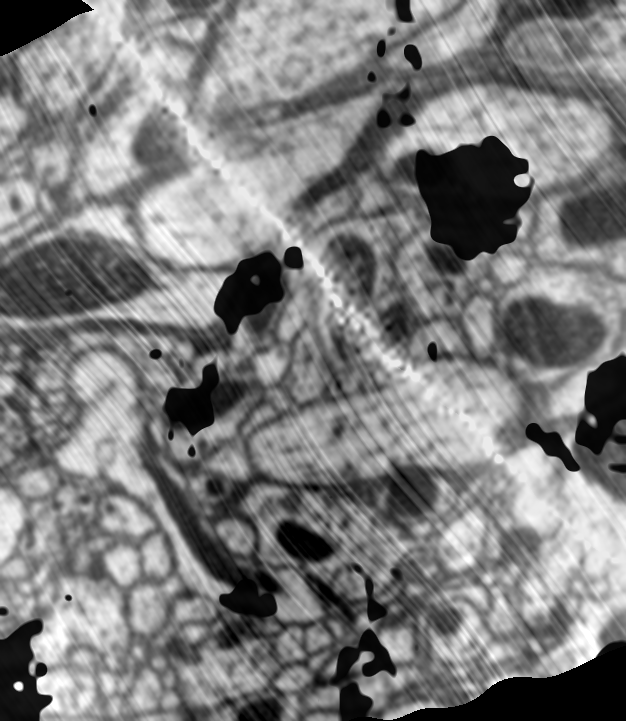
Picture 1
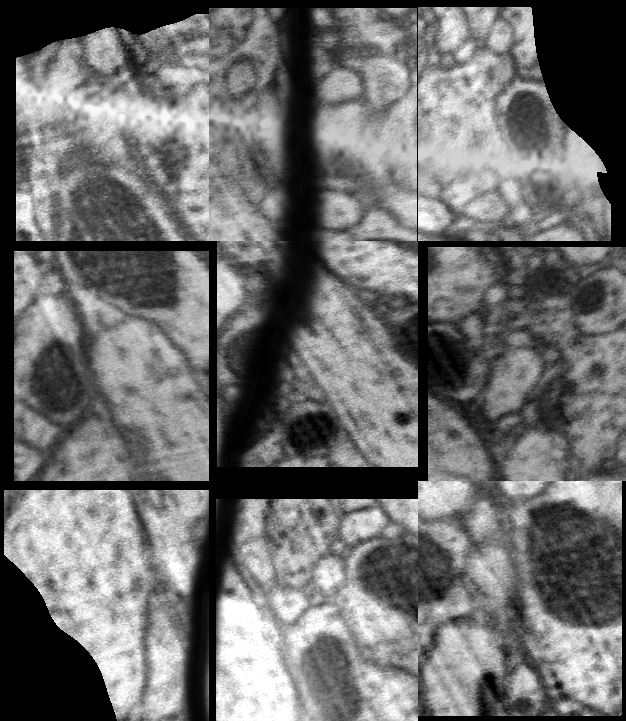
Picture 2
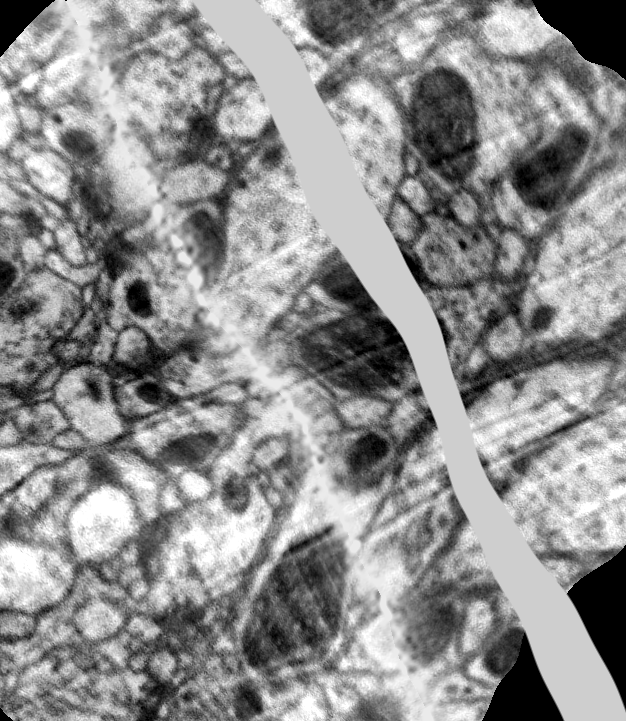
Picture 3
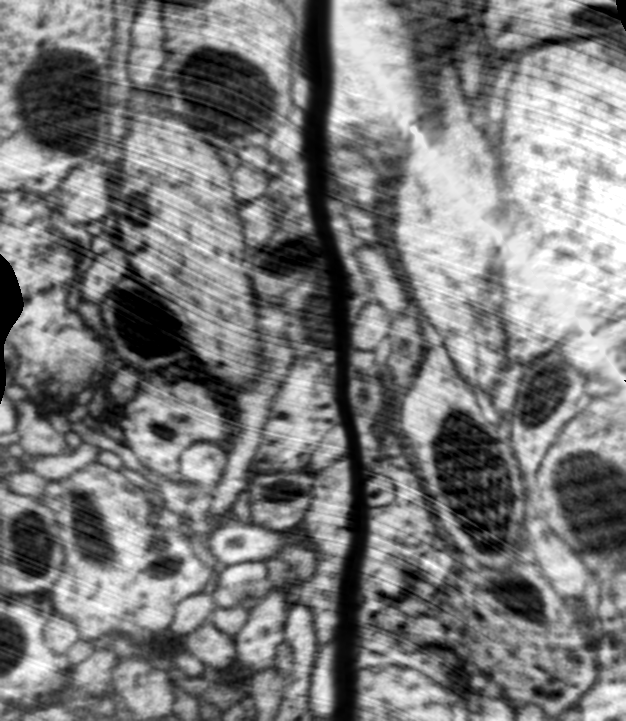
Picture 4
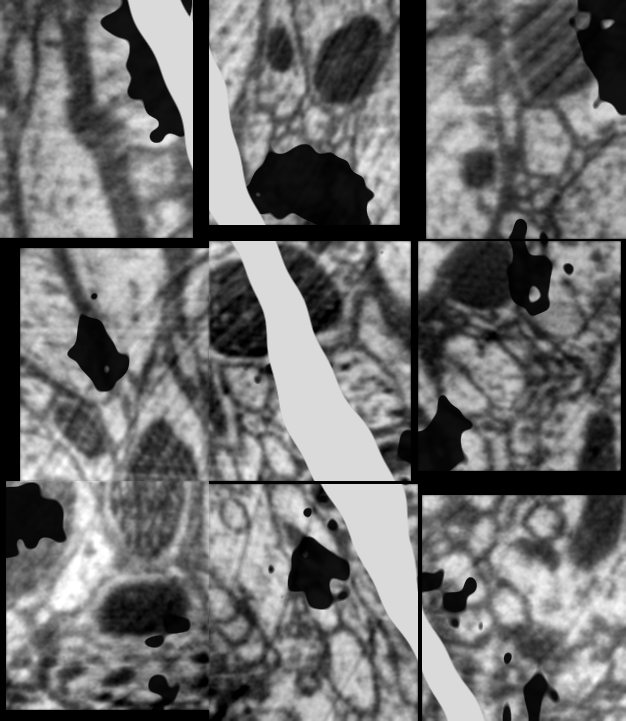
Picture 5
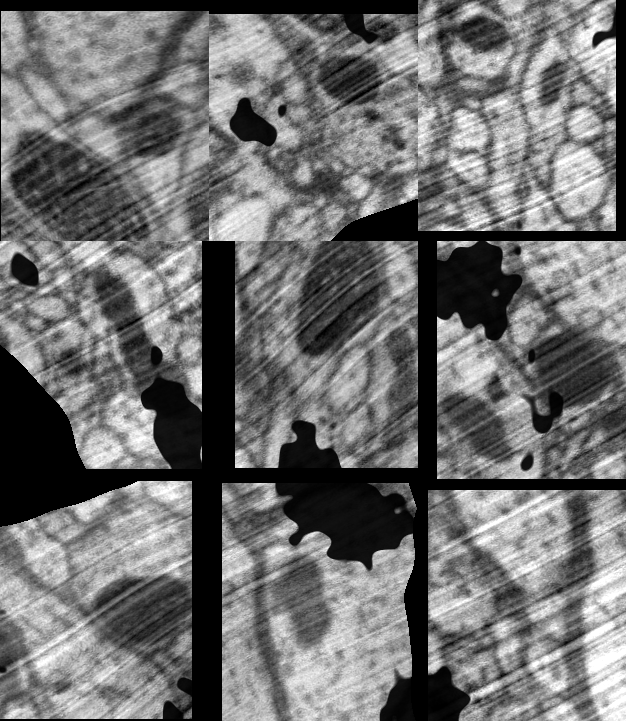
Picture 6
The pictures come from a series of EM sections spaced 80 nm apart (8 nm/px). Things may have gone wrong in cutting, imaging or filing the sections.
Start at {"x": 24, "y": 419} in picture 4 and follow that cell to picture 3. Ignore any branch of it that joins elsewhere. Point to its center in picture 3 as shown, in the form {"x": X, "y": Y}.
{"x": 68, "y": 240}

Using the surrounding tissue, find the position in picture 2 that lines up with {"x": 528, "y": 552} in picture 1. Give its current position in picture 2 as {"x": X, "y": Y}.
{"x": 570, "y": 414}

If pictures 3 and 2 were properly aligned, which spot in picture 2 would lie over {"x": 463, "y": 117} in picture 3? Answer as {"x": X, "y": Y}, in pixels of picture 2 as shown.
{"x": 410, "y": 612}

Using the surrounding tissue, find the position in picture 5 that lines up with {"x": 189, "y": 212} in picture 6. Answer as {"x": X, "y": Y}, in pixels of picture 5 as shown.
{"x": 79, "y": 496}

